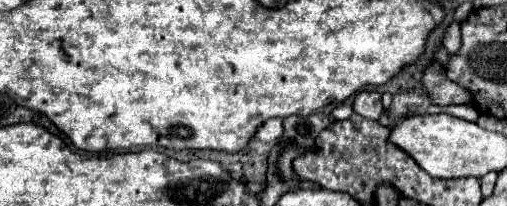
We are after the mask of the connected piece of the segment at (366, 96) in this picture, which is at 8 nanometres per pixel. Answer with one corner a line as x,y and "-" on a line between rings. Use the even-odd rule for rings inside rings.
361,91
357,93
355,101
353,101
353,111
365,119
373,119
377,121
383,113
383,105
381,105
381,95
375,91

